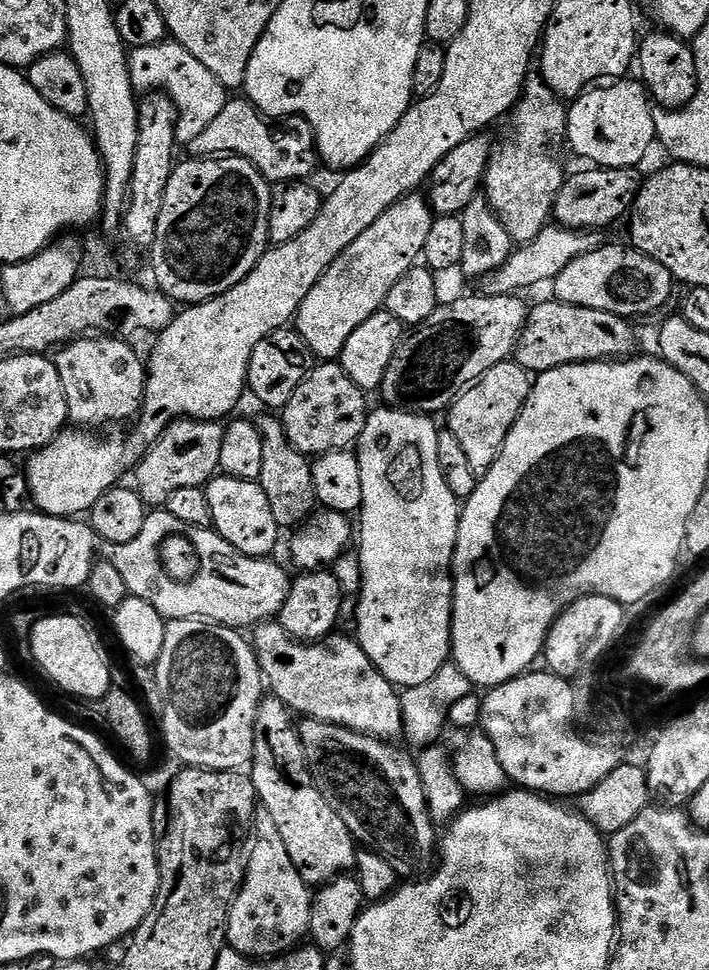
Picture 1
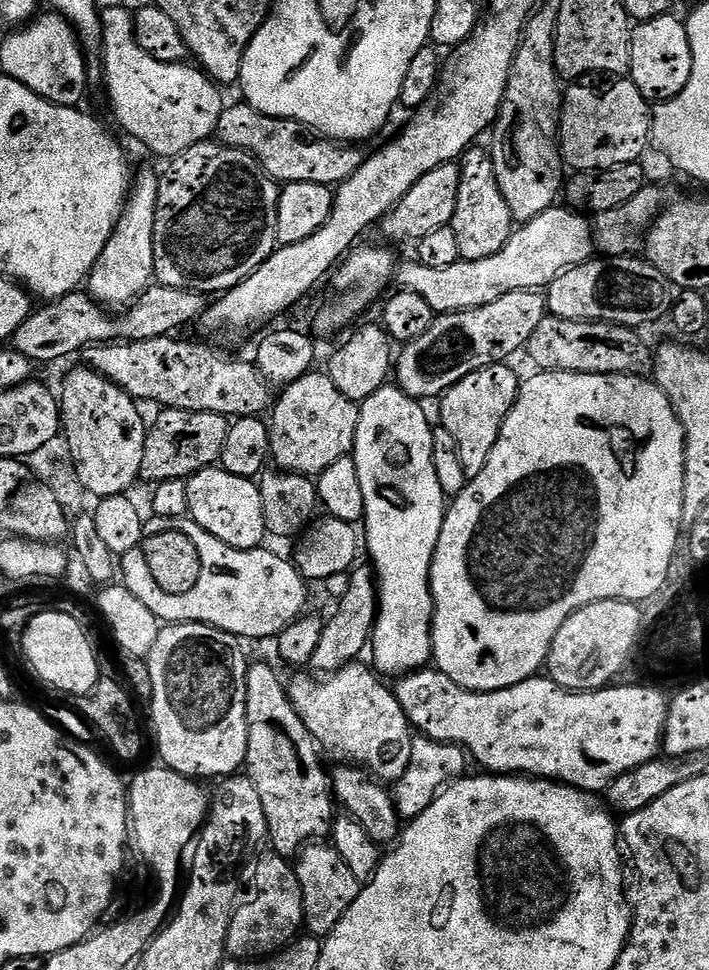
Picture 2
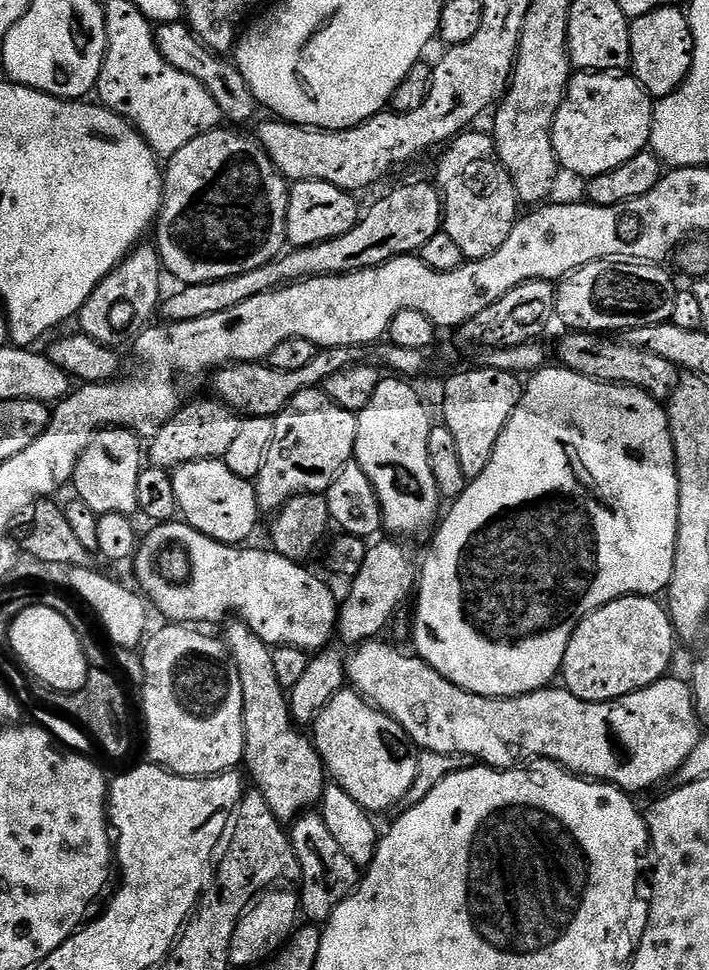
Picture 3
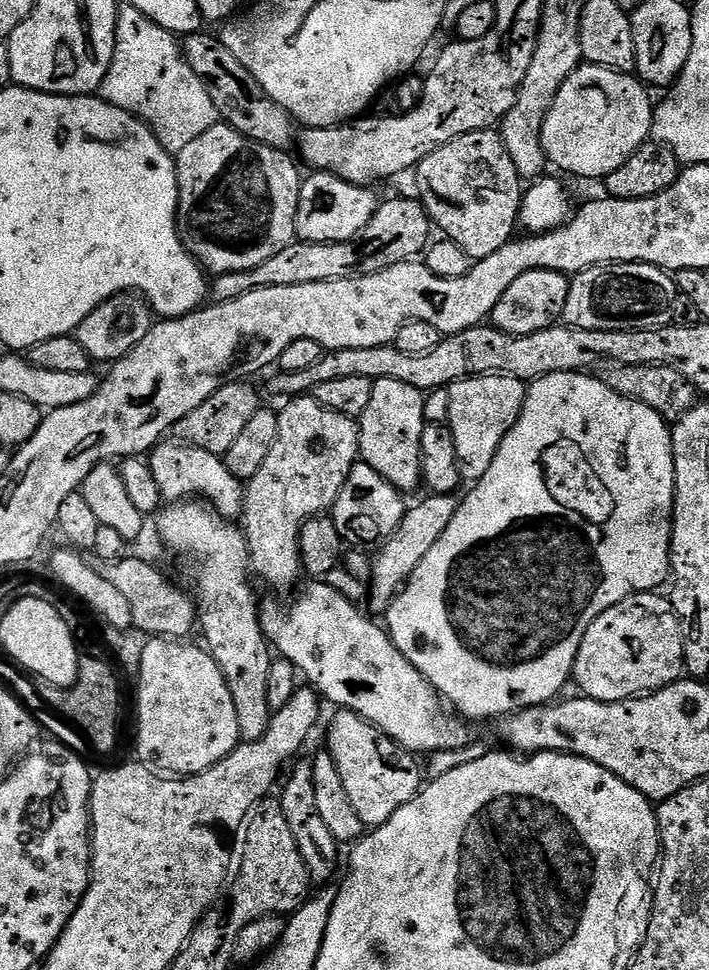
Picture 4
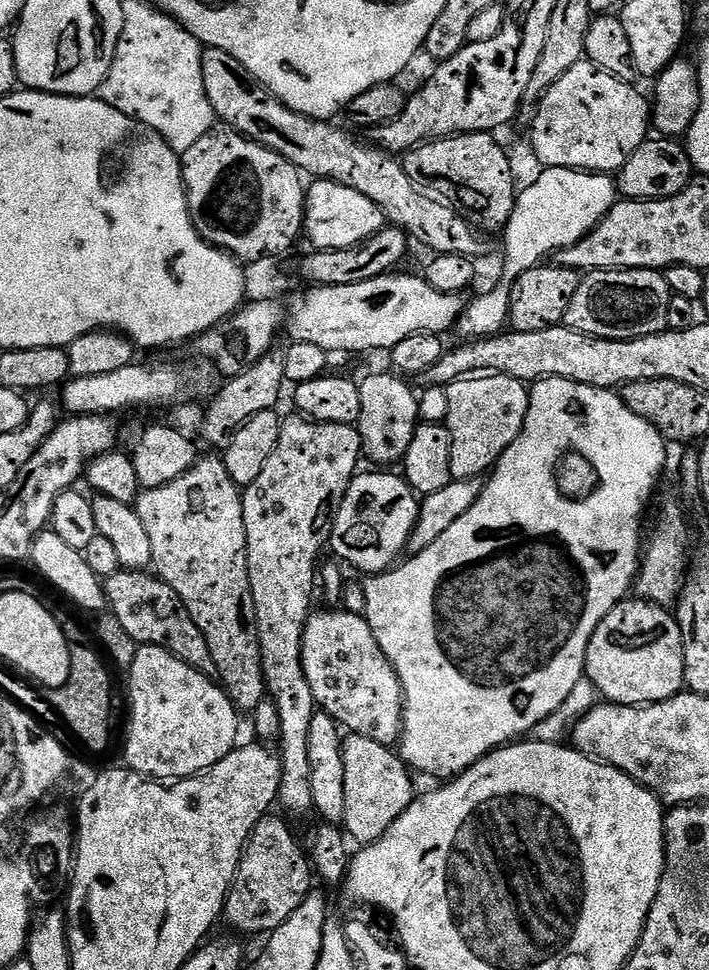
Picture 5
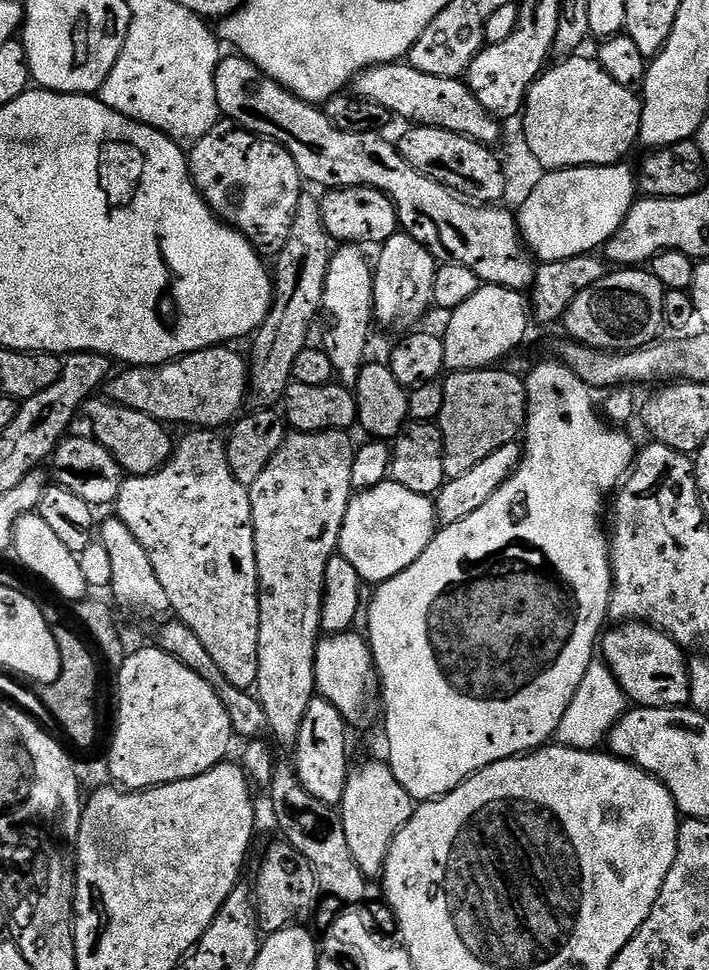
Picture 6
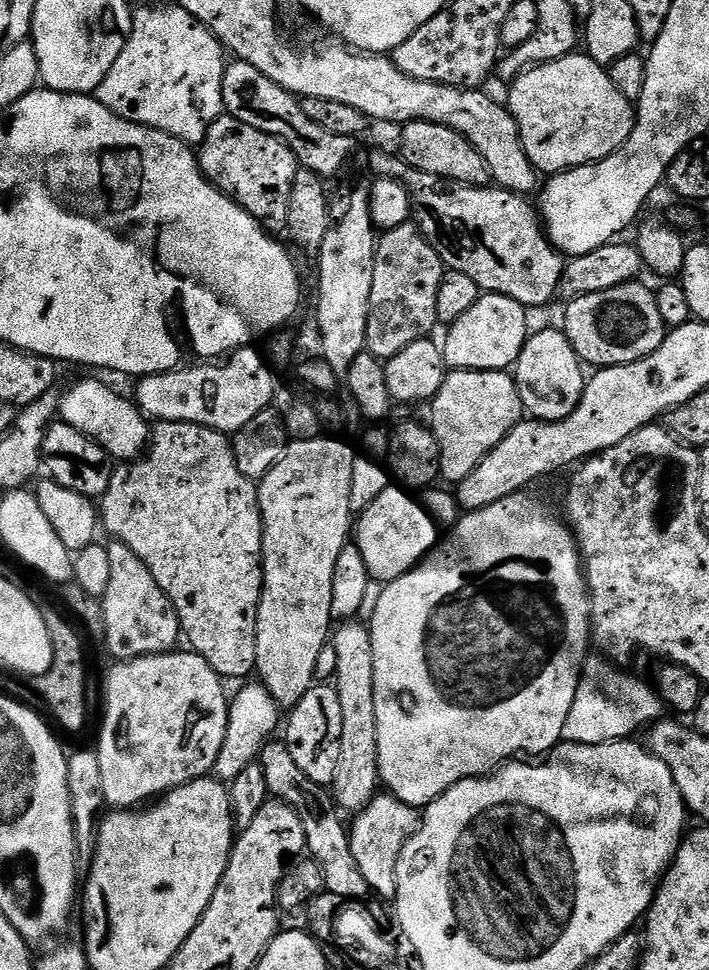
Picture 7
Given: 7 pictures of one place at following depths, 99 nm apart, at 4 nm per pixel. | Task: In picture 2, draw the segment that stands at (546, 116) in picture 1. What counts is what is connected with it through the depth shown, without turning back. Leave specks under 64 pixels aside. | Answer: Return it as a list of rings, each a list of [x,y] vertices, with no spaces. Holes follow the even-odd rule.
[[[541,3],[526,22],[516,57],[512,59],[504,101],[490,129],[490,155],[498,178],[498,190],[502,190],[502,198],[506,198],[506,206],[510,206],[510,214],[517,225],[528,224],[538,218],[538,214],[553,207],[566,180],[566,165],[559,141],[562,77],[556,70],[556,19],[559,13],[555,3]]]

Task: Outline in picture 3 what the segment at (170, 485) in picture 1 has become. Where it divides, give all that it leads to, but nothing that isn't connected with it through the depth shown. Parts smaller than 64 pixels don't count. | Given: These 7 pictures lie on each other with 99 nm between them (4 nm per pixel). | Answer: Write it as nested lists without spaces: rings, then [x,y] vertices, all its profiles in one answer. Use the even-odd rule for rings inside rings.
[[[215,398],[209,400],[196,400],[193,404],[185,403],[176,417],[162,430],[158,430],[156,436],[151,437],[149,446],[146,448],[148,456],[153,465],[158,468],[175,470],[184,464],[195,460],[218,460],[224,457],[226,450],[230,450],[234,437],[238,434],[238,426],[241,417],[233,412],[227,404],[220,403]]]

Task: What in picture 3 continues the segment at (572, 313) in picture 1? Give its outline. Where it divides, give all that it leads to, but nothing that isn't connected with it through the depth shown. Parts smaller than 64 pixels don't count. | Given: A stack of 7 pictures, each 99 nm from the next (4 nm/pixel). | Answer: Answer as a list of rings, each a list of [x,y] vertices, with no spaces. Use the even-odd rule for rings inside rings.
[[[569,331],[564,335],[568,336],[560,340],[559,363],[572,372],[582,374],[591,380],[598,380],[602,384],[627,384],[630,388],[647,392],[661,402],[667,402],[678,386],[682,375],[681,369],[666,362],[666,358],[658,358],[658,354],[650,354],[646,350],[632,348],[619,339],[605,338],[591,332]]]

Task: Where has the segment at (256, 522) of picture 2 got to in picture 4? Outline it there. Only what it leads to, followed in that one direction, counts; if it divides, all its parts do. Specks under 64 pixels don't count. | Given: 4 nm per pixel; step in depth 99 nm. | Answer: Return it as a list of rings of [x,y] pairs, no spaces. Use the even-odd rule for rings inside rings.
[[[161,442],[152,449],[147,462],[152,468],[158,490],[162,490],[165,502],[188,502],[199,498],[207,502],[218,515],[232,522],[243,513],[245,485],[230,470],[226,470],[223,459],[206,450],[198,450],[183,442],[168,444]]]

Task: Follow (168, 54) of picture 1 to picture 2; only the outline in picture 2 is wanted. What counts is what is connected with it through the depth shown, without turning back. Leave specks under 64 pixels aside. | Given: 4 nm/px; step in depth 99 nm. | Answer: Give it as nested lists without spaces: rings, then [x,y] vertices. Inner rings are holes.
[[[122,6],[103,7],[100,13],[103,24],[104,79],[103,87],[108,87],[108,100],[116,111],[116,120],[128,136],[133,136],[144,148],[149,148],[156,156],[171,158],[190,150],[190,146],[205,143],[215,133],[218,118],[222,118],[226,100],[220,97],[221,89],[207,72],[199,67],[181,62],[158,62],[142,50],[136,42],[131,9]]]

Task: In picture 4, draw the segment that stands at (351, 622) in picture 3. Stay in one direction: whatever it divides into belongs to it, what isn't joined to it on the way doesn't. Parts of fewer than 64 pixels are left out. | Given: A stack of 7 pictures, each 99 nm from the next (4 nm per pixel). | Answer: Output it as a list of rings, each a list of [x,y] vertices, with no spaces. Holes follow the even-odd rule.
[[[428,494],[425,500],[405,511],[402,522],[398,522],[398,530],[394,530],[392,537],[380,545],[378,551],[371,557],[372,578],[367,589],[366,604],[380,614],[387,613],[400,589],[408,583],[409,578],[418,570],[418,562],[426,558],[426,553],[434,547],[434,542],[442,538],[442,534],[450,526],[450,518],[458,510],[461,501],[455,495]]]

